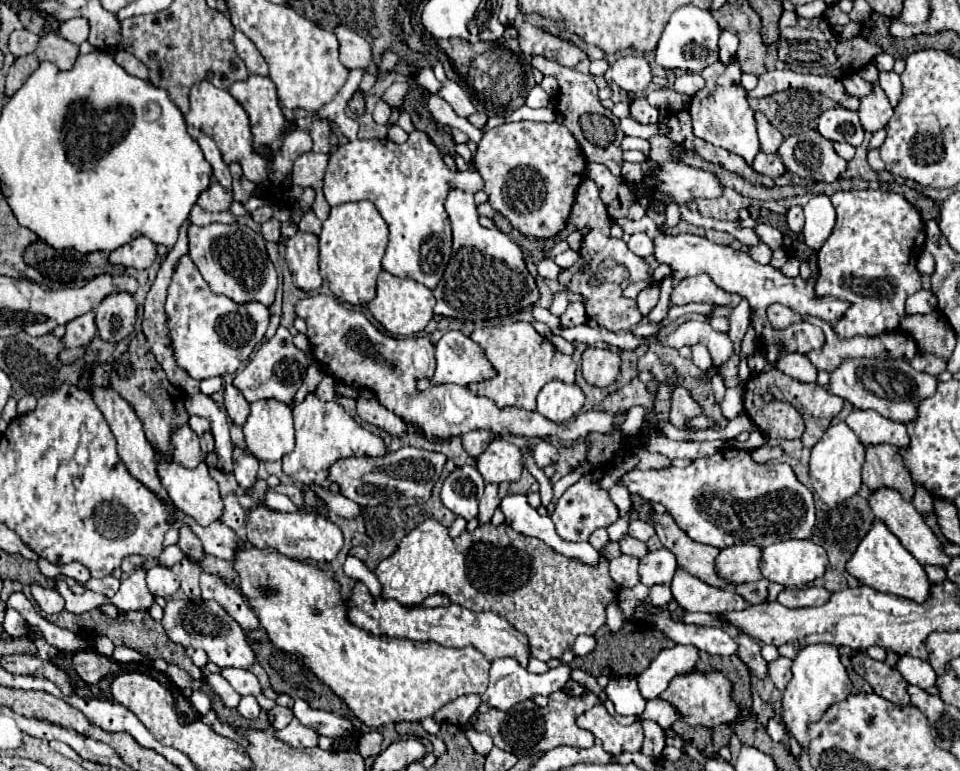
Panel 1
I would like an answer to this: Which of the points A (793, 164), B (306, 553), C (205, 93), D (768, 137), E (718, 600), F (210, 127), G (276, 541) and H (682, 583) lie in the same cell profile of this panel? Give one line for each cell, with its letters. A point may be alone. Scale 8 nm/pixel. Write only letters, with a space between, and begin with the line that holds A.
A
B G
C F
D
E H

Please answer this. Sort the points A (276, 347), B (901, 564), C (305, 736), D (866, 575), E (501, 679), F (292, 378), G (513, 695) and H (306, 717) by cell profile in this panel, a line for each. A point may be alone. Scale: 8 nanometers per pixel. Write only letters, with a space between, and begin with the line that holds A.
A F
B D
C
E G
H

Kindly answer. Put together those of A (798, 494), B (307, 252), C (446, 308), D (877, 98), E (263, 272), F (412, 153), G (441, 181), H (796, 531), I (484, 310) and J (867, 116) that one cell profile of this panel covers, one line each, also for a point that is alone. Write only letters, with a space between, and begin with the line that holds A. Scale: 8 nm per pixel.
A H
B
C I
D J
E
F G

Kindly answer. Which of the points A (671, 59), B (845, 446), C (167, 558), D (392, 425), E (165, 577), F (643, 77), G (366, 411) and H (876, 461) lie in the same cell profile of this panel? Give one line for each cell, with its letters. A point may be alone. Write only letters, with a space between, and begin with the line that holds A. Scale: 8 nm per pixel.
A
B
C
D G
E
F
H

